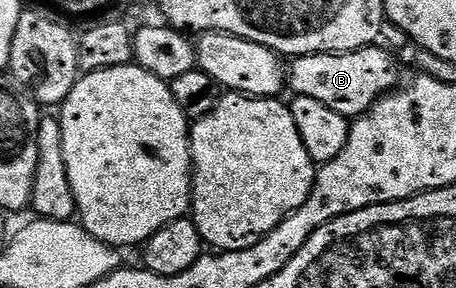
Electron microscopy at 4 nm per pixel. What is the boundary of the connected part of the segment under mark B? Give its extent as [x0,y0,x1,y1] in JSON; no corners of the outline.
[288,43,399,119]

